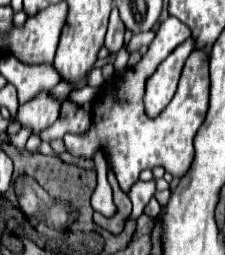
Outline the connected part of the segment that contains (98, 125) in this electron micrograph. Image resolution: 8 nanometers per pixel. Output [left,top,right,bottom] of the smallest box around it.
[64,51,208,193]

